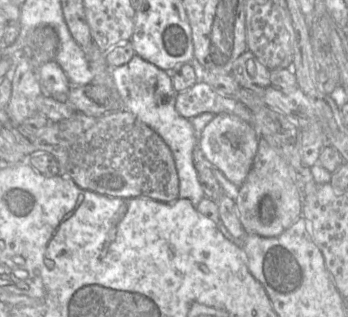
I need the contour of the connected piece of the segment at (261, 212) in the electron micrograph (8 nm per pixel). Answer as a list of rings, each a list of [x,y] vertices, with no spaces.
[[[261,136],[258,139],[252,168],[235,202],[246,235],[277,237],[302,217],[303,197],[285,159]]]

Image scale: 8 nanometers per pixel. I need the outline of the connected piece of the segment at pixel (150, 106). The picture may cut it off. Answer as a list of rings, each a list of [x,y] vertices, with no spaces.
[[[136,54],[128,63],[112,67],[110,75],[124,108],[152,128],[169,146],[179,177],[179,197],[190,200],[196,208],[205,193],[194,166],[193,149],[198,144],[202,130],[214,118],[215,113],[204,112],[191,119],[181,116],[175,108],[178,92],[174,89],[169,74]]]

